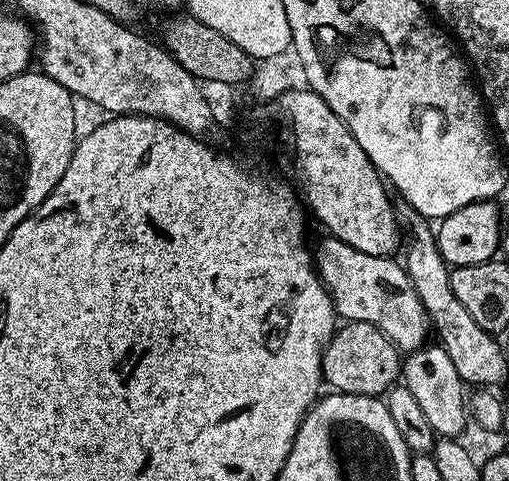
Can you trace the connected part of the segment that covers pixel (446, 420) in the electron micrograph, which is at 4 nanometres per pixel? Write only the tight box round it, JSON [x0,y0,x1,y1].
[401,347,469,438]

